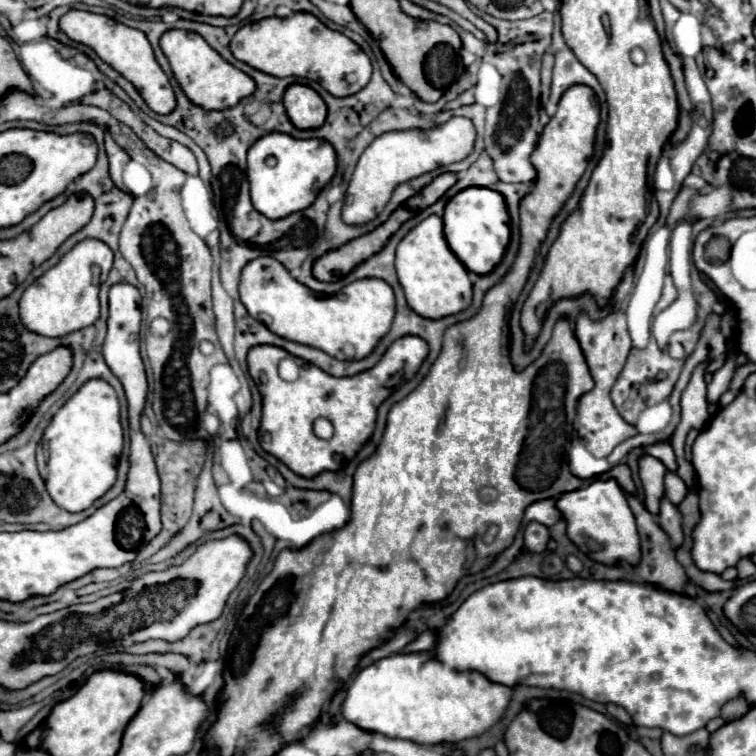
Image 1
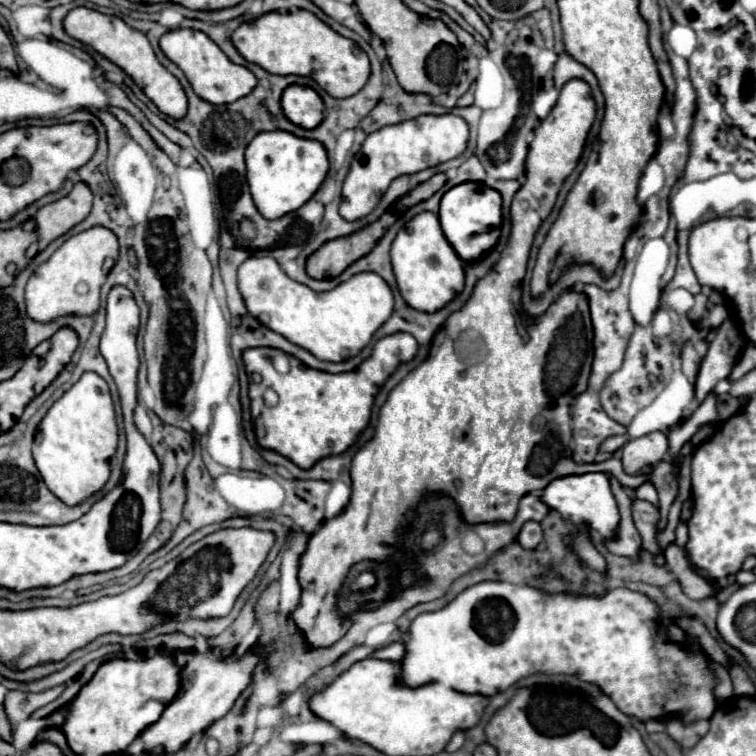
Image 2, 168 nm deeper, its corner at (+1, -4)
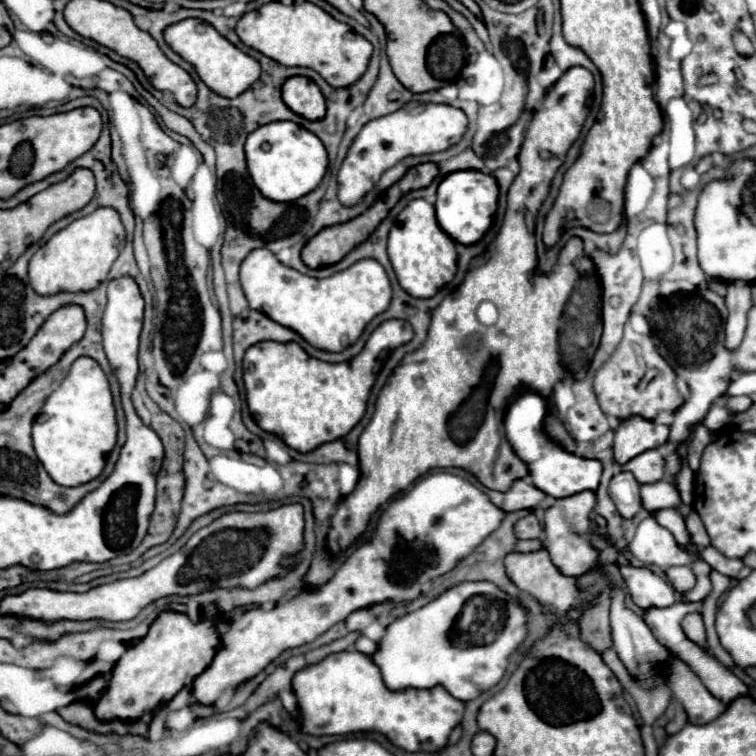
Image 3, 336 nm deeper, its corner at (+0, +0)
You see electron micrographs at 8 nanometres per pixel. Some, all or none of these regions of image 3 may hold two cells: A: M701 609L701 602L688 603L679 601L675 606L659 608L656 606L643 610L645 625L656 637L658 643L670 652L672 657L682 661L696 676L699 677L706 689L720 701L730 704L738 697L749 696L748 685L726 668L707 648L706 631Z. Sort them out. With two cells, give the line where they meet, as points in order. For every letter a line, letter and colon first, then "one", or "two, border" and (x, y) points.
A: two, border (698, 612), (688, 612), (681, 619), (680, 626), (689, 638), (706, 648)

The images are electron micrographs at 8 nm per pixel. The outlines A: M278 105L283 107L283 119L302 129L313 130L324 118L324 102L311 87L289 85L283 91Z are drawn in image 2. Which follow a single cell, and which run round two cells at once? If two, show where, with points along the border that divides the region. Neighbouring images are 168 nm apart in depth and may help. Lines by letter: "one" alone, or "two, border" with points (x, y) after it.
A: one

